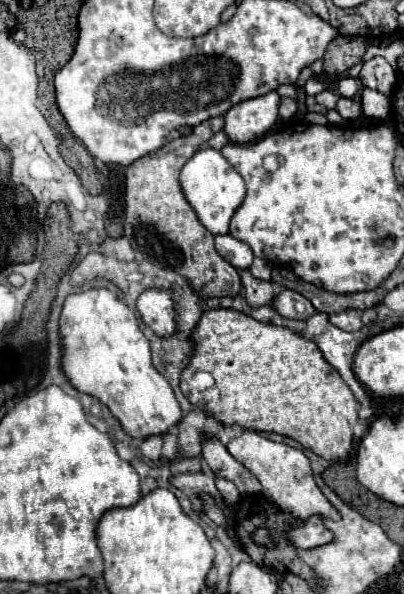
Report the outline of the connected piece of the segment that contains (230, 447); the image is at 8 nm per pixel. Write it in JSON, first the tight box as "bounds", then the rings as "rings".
{"bounds":[227,431,339,521],"rings":[[[243,431],[239,437],[227,443],[227,451],[259,479],[259,483],[263,485],[263,495],[283,511],[289,511],[301,519],[309,519],[311,515],[321,515],[339,521],[339,513],[325,499],[321,489],[315,485],[309,459],[303,455],[303,451],[283,443],[269,441],[257,431]]]}

